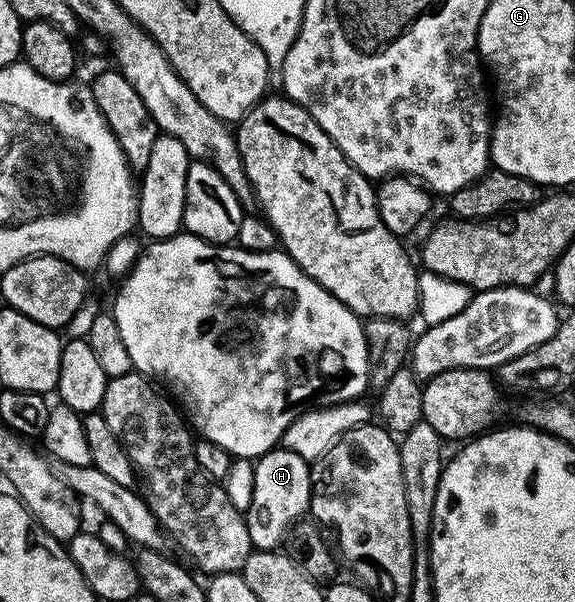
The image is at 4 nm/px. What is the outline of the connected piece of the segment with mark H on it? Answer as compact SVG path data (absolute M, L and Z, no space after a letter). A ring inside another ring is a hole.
M279 445L260 455L254 465L253 501L245 513L249 541L254 550L273 551L288 538L291 528L308 514L313 494L312 464Z

